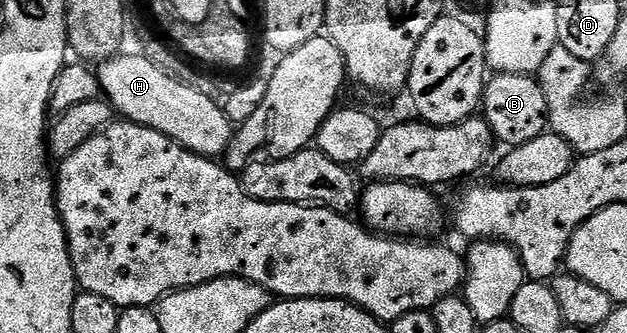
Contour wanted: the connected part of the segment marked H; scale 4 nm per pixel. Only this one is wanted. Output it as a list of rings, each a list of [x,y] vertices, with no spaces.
[[[116,54],[110,60],[102,61],[97,75],[102,95],[111,101],[112,108],[124,121],[157,130],[198,156],[219,158],[226,153],[233,125],[216,97],[193,90],[193,86],[171,76],[164,68],[158,68],[142,54],[123,55]]]

